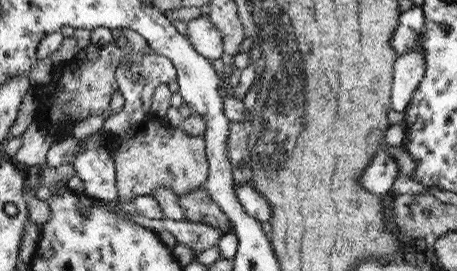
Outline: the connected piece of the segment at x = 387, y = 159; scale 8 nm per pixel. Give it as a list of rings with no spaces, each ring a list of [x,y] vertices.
[[[378,148],[376,157],[360,177],[360,184],[373,195],[390,196],[394,180],[400,173],[399,164],[386,148]]]

